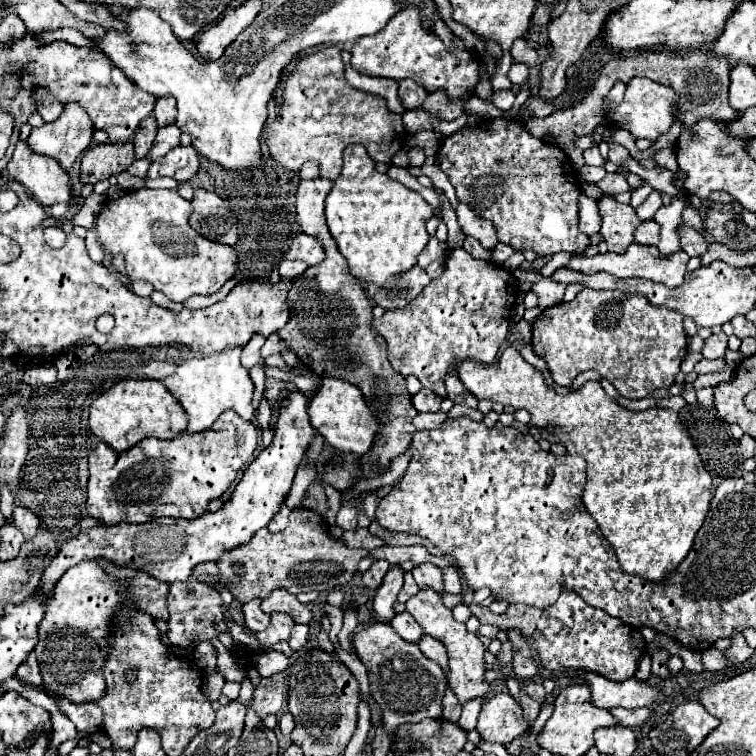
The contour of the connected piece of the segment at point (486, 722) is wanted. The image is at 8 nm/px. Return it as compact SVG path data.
M495 694L483 702L477 722L481 740L509 744L527 728L529 724L523 718L523 710L511 694Z

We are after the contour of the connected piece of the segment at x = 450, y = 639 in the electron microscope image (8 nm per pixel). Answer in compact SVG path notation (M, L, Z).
M421 588L415 596L411 596L407 600L407 612L413 614L413 618L417 620L417 624L423 628L425 634L437 638L445 650L447 650L447 656L449 656L449 686L453 688L453 692L457 694L459 702L465 704L467 700L471 698L485 698L487 690L489 690L489 684L485 682L483 674L485 674L485 662L483 662L483 652L485 652L485 646L481 644L481 640L477 638L477 634L471 634L467 632L465 624L457 622L453 616L451 616L451 610L443 606L441 602L441 596L435 592L435 590L429 590L429 588Z

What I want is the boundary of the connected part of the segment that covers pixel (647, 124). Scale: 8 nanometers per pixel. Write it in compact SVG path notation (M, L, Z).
M633 78L627 84L627 92L625 92L623 102L611 114L609 124L615 128L629 130L635 138L647 138L647 140L655 142L661 134L669 132L673 122L679 118L679 108L677 108L675 96L677 94L675 94L675 90L671 90L671 86L663 86L663 84L657 84L647 78Z

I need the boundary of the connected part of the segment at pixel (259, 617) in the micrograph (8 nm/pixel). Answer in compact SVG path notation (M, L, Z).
M253 598L243 606L245 612L245 624L251 630L265 630L269 626L269 616L261 610L261 600Z

